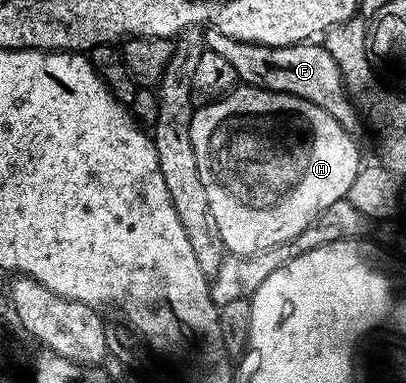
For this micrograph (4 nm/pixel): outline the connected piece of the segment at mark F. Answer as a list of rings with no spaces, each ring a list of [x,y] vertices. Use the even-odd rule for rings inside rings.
[[[211,30],[206,33],[205,44],[210,51],[221,54],[221,58],[229,61],[244,85],[264,88],[270,92],[284,92],[305,102],[313,102],[313,106],[321,106],[325,114],[333,114],[333,118],[337,118],[337,122],[346,132],[356,131],[355,127],[360,120],[357,109],[343,88],[341,70],[337,70],[337,62],[333,62],[333,56],[322,43],[304,42],[274,48],[264,44],[246,44]]]

